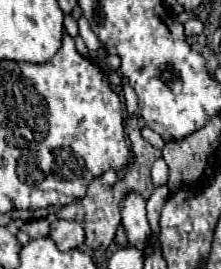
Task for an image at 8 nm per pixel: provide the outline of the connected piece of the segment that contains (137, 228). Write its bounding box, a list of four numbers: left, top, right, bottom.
[122,193,150,251]

